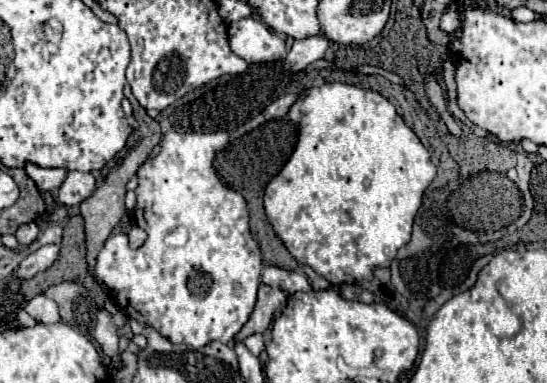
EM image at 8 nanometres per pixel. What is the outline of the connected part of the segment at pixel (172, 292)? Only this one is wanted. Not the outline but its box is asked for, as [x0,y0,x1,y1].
[96,132,262,348]

